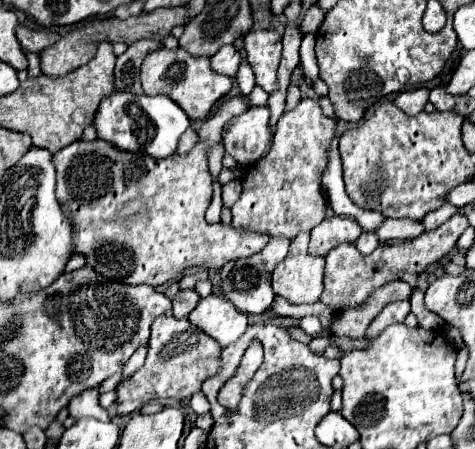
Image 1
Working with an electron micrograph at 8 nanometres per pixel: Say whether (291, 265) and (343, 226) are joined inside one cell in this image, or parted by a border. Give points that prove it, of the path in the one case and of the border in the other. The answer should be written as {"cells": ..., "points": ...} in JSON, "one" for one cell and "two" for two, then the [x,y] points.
{"cells":"two","points":[[311,232],[309,239],[310,254],[313,254],[314,256],[325,257]]}

